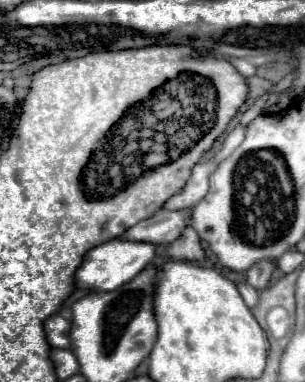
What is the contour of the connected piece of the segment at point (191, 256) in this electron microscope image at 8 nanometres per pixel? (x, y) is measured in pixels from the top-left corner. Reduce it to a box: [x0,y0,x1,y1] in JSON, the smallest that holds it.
[168,227,206,261]

